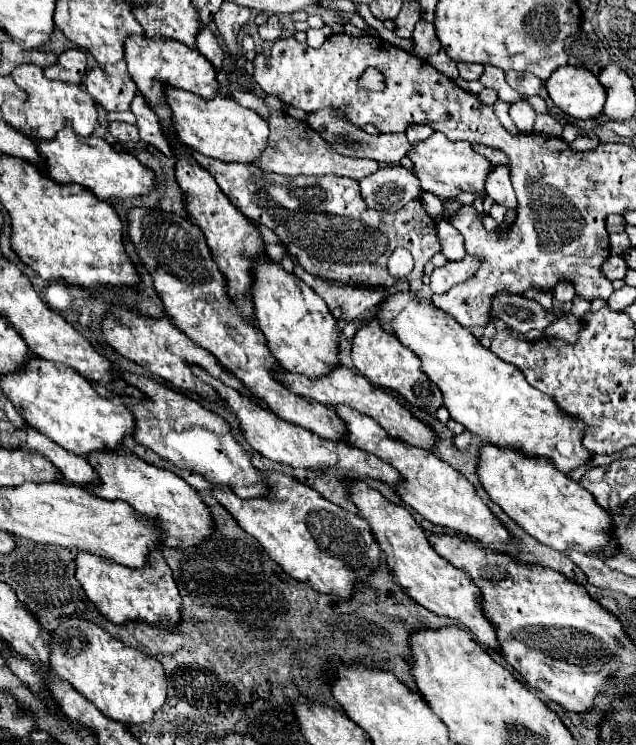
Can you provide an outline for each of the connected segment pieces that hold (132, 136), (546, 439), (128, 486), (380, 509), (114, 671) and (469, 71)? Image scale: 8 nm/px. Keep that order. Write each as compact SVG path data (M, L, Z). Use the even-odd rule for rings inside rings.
M112 121L108 125L110 135L120 141L120 143L130 143L130 141L140 141L138 137L138 127L130 125L130 123L122 123L122 121Z
M400 291L390 295L382 303L378 311L378 319L386 331L394 333L408 349L412 349L422 359L422 371L440 387L444 405L448 407L450 417L462 423L470 433L478 435L486 445L520 451L526 457L544 457L552 461L552 465L562 473L570 473L572 469L578 469L590 463L592 453L588 453L588 449L582 445L588 425L584 425L580 417L562 413L562 409L556 407L556 401L552 397L548 397L546 393L540 393L538 389L526 383L520 369L492 355L490 349L486 349L466 327L460 327L456 321L452 321L452 317L448 317L444 311L436 309L428 301L416 301L416 297L412 297L408 291L406 293Z
M124 449L114 453L96 451L88 455L88 461L96 469L100 477L100 485L90 485L86 489L108 501L116 501L116 499L126 501L138 513L154 519L168 533L168 539L164 541L166 547L188 549L190 545L200 545L200 541L204 541L204 537L212 533L212 513L208 513L204 499L172 471L164 471L154 465L148 465L146 461L138 459L134 453Z
M364 481L350 483L350 493L352 493L350 495L352 501L360 509L360 517L364 517L370 523L376 535L376 541L380 543L382 551L388 555L388 567L394 573L396 583L412 599L416 599L416 603L420 603L434 615L450 617L458 621L474 635L478 643L500 653L496 627L484 617L484 609L480 605L480 589L476 587L472 577L468 577L468 573L450 565L432 549L424 529L414 521L414 517L406 507L384 499L380 491L368 487Z
M68 619L52 633L50 667L62 679L70 681L72 687L80 695L84 695L88 701L92 701L108 719L120 721L124 725L138 725L138 723L152 721L156 709L162 707L166 701L166 675L160 661L156 661L154 657L148 657L140 651L134 651L132 647L120 643L110 633L106 633L102 627L98 627L90 621Z
M458 63L458 71L460 71L460 77L464 77L468 81L476 81L476 79L482 77L484 65L464 65L464 63Z

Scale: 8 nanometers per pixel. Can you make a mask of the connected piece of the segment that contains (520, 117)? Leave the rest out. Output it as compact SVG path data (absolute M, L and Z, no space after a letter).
M518 101L510 107L510 117L516 123L520 133L532 133L532 125L534 125L534 109L526 103L526 101Z

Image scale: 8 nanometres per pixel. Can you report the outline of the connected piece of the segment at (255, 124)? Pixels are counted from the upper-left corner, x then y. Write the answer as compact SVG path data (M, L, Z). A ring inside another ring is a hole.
M168 89L166 101L174 111L172 121L174 121L180 141L202 155L208 155L208 157L214 157L214 159L220 159L226 163L232 163L232 161L254 163L268 145L268 135L270 135L268 121L264 121L252 109L238 105L230 97L218 95L210 101L206 101L188 91Z

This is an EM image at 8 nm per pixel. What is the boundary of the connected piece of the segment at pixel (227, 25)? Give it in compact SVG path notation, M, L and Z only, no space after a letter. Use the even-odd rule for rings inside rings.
M224 1L220 5L220 11L214 17L214 23L218 25L218 31L222 33L226 45L228 45L228 51L232 55L236 55L236 51L238 51L238 47L236 47L236 35L242 29L242 25L250 19L250 13L252 11L244 9L242 5L232 5L232 3Z

